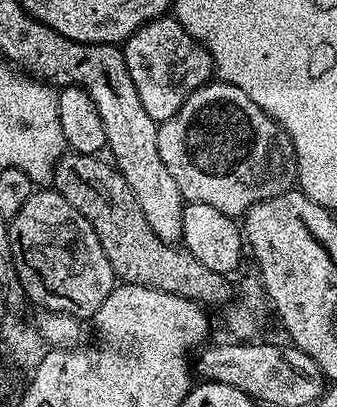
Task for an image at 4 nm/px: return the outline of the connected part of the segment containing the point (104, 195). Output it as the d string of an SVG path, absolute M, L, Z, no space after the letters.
M64 153L56 162L51 185L59 194L66 196L66 200L70 200L70 204L74 204L74 208L86 216L86 220L90 220L94 232L98 232L102 252L106 252L106 260L110 260L110 268L114 268L117 279L121 283L129 282L170 292L209 307L223 307L231 303L234 295L229 279L206 268L206 264L202 264L202 260L184 249L183 245L158 237L142 212L142 204L134 200L130 184L126 184L111 161L103 162L102 159L95 154Z

